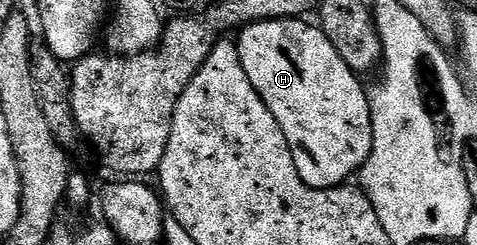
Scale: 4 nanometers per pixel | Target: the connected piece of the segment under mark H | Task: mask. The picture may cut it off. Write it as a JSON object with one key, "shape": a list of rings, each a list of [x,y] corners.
{"shape":[[[295,18],[292,20],[265,20],[255,24],[247,24],[237,33],[236,43],[240,54],[240,63],[244,65],[244,74],[248,74],[248,82],[252,82],[252,86],[256,86],[256,94],[260,94],[264,106],[268,106],[268,110],[272,110],[276,122],[280,122],[280,130],[284,130],[284,138],[288,138],[288,146],[292,150],[292,162],[296,162],[296,170],[300,174],[300,178],[309,188],[333,190],[345,185],[349,181],[346,180],[349,176],[357,177],[362,171],[364,162],[368,162],[368,154],[372,154],[370,98],[367,89],[365,87],[362,89],[362,84],[358,81],[361,80],[359,73],[352,71],[344,62],[344,58],[340,58],[340,54],[336,54],[336,46],[332,46],[332,42],[328,42],[321,27],[314,22],[309,24],[308,21],[309,19],[306,18]]]}

